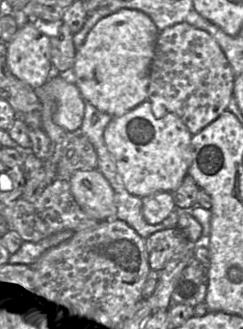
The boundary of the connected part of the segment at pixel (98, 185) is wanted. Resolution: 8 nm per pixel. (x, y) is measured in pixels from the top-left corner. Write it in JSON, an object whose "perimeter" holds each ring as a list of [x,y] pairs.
{"perimeter":[[[76,171],[69,184],[75,201],[89,217],[97,221],[117,220],[114,190],[100,171]]]}

